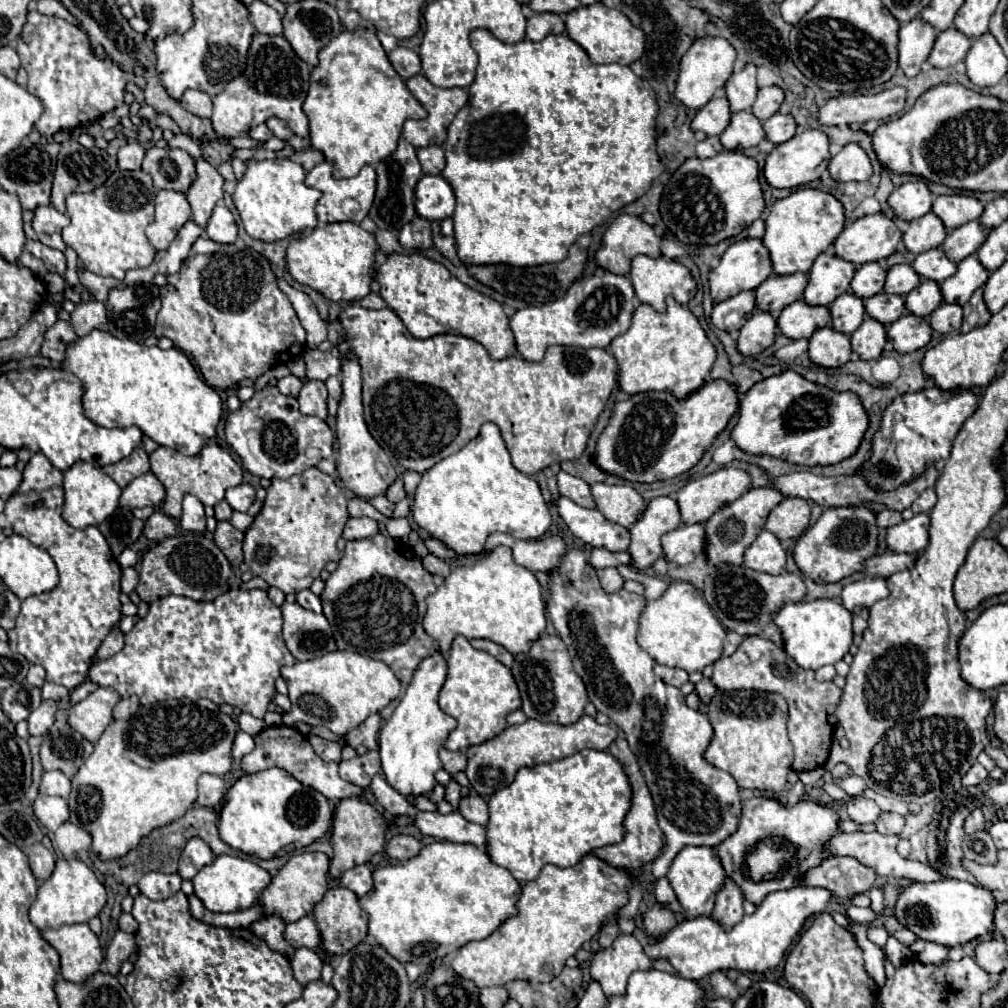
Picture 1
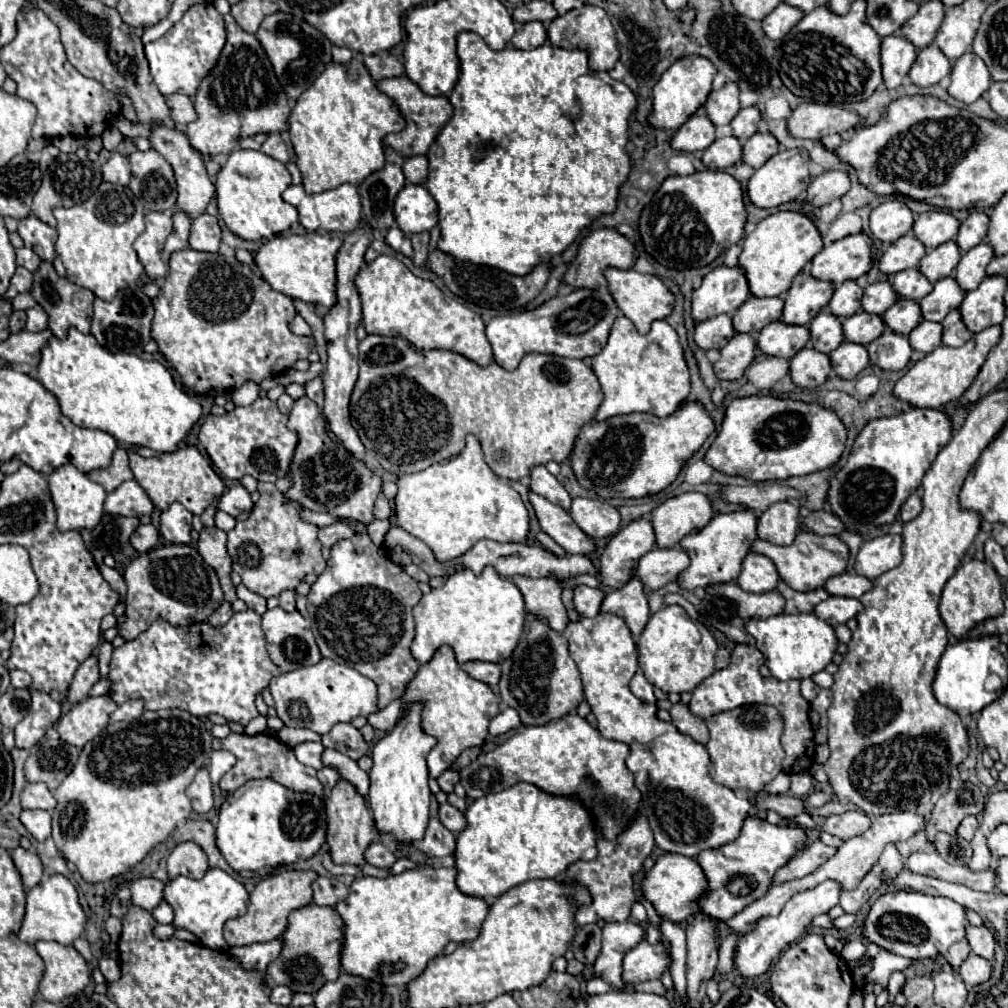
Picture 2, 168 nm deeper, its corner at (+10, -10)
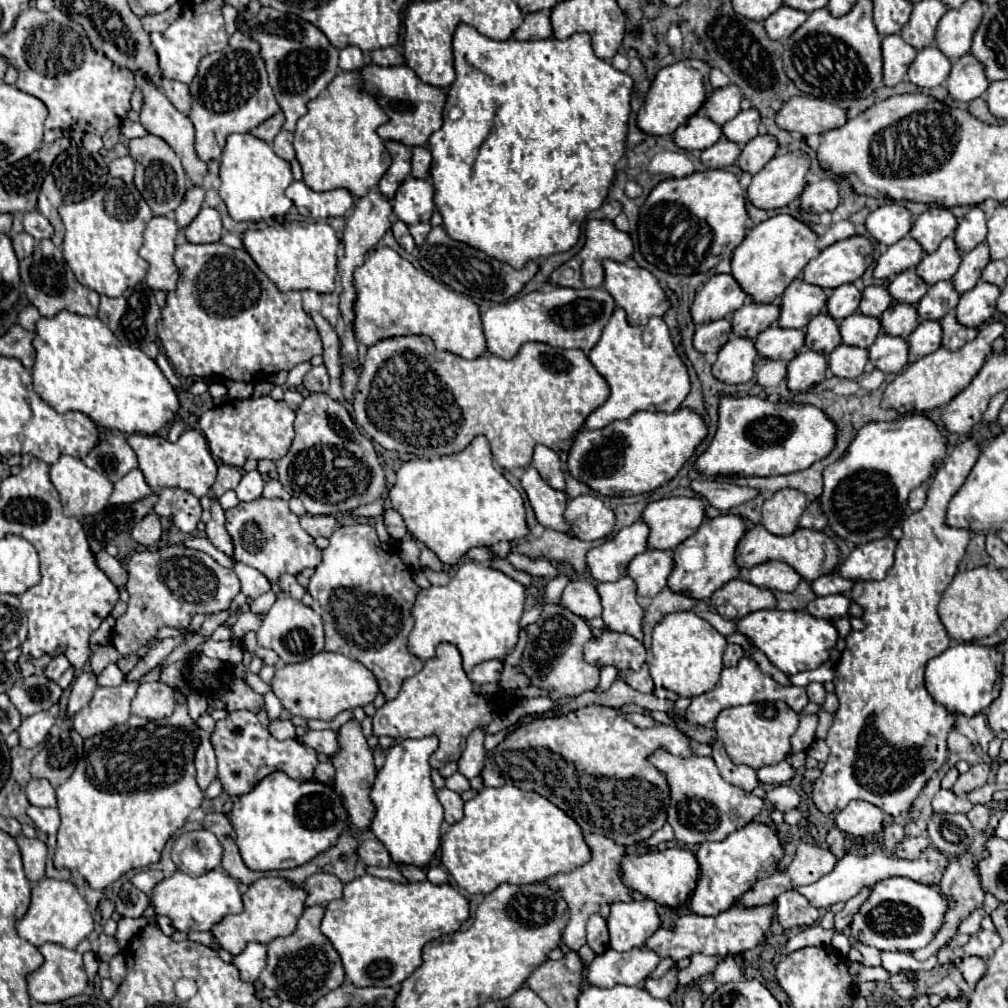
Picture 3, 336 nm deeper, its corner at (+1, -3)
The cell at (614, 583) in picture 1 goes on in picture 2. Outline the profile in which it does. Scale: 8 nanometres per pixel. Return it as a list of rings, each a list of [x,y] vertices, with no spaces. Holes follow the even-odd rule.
[[[577,586],[573,590],[573,606],[579,616],[593,618],[599,614],[599,606],[603,602],[603,592],[599,588],[589,588],[589,586]]]

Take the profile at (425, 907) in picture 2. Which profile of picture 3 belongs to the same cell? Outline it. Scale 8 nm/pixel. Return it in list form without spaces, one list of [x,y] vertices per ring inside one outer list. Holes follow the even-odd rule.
[[[362,875],[344,885],[342,899],[326,905],[326,915],[322,919],[322,933],[332,941],[340,959],[344,963],[346,979],[358,987],[378,985],[378,987],[398,987],[422,965],[422,949],[432,939],[452,935],[470,917],[470,901],[452,883],[434,885],[428,879],[416,883],[394,883],[390,879],[378,879],[372,875]]]

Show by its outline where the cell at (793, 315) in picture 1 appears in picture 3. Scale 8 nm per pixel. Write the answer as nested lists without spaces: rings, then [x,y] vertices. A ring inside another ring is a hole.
[[[772,325],[756,337],[756,349],[768,359],[790,361],[804,349],[804,341],[806,333],[802,329],[784,329]]]

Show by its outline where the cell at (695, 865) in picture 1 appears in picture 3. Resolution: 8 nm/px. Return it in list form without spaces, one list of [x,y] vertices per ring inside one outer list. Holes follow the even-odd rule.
[[[680,847],[666,851],[648,851],[642,855],[634,853],[634,855],[626,855],[626,859],[622,861],[622,879],[630,889],[640,891],[644,897],[672,909],[688,905],[696,889],[698,877],[700,877],[698,859],[694,857],[692,851]]]

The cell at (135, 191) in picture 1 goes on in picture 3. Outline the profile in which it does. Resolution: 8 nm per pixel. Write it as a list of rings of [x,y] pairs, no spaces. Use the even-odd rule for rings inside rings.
[[[108,177],[106,187],[98,189],[90,199],[62,205],[58,211],[66,227],[62,247],[64,259],[82,285],[102,295],[118,297],[146,277],[148,263],[138,255],[138,251],[144,241],[146,223],[152,219],[152,209],[134,183],[128,185],[122,179]]]

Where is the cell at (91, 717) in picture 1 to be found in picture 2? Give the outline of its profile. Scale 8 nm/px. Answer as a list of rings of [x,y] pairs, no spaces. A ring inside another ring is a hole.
[[[109,694],[89,696],[87,700],[71,708],[71,712],[59,718],[57,732],[61,740],[81,750],[89,740],[93,740],[101,730],[105,730],[113,710],[117,710],[117,704],[113,702],[113,698],[109,698]]]

